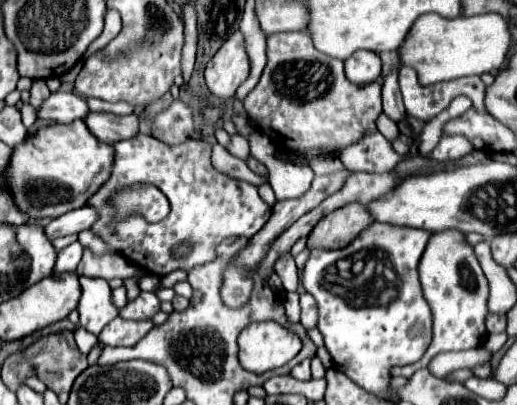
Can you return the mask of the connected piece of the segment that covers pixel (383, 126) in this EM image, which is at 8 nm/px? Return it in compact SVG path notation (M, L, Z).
M381 113L381 115L377 117L377 129L379 129L389 141L393 141L393 139L399 135L399 127L397 127L397 123L391 121L389 117L385 117L385 113Z

